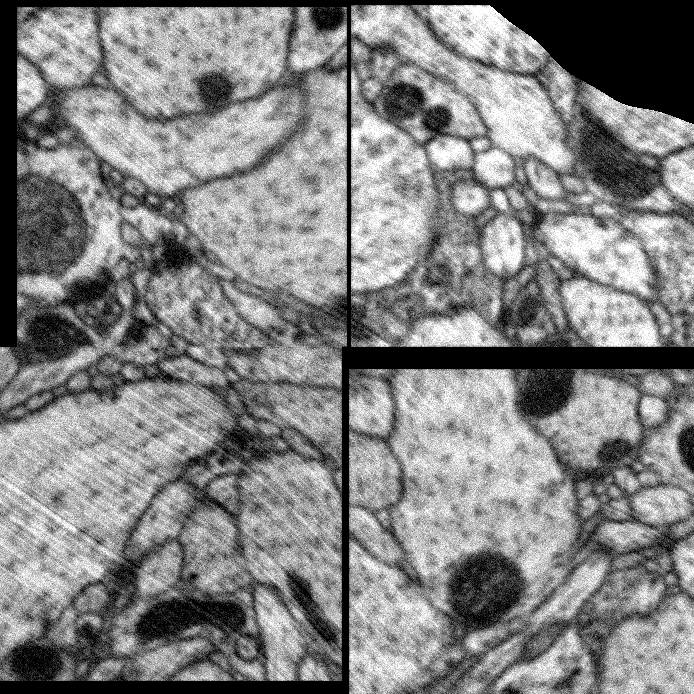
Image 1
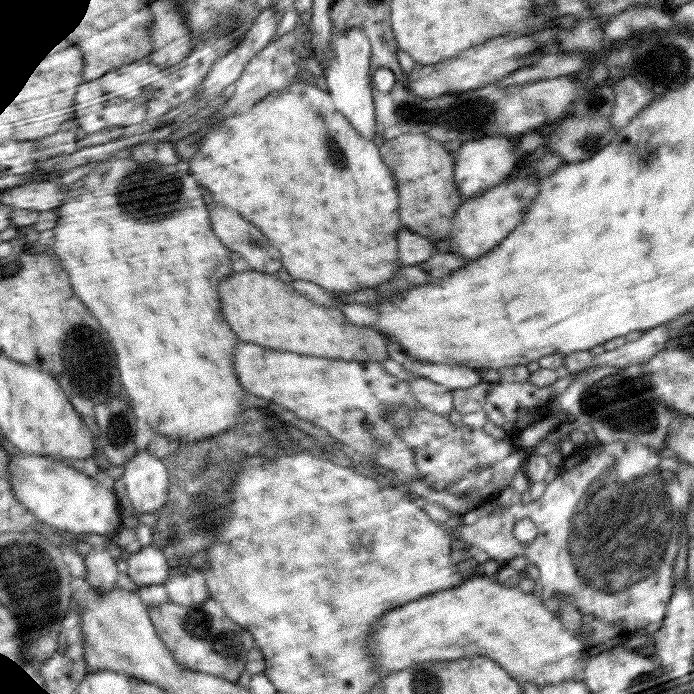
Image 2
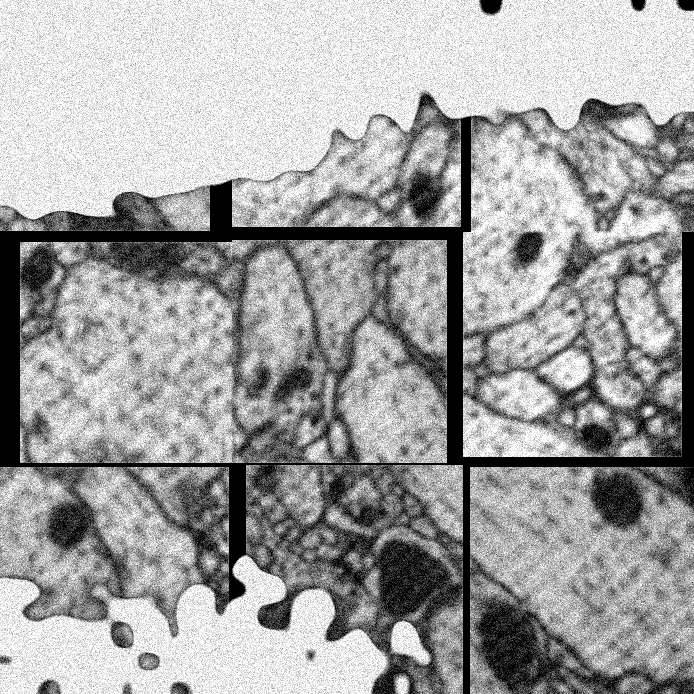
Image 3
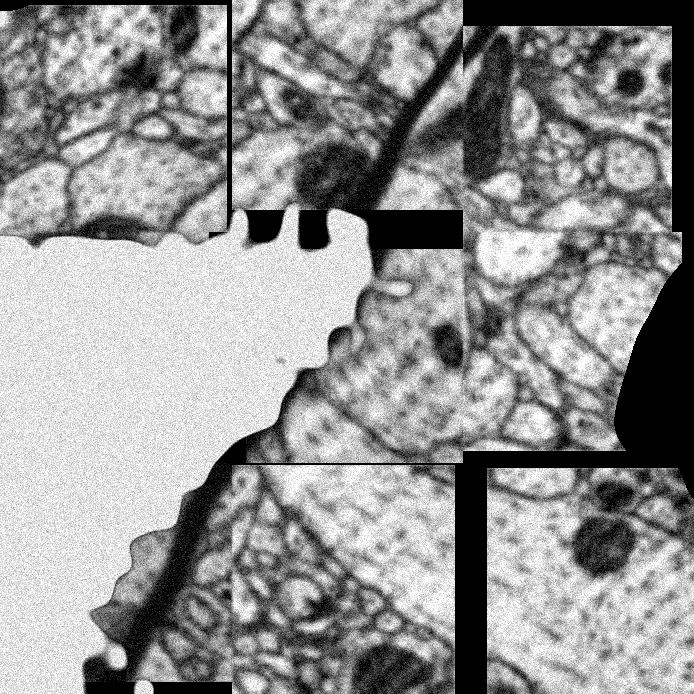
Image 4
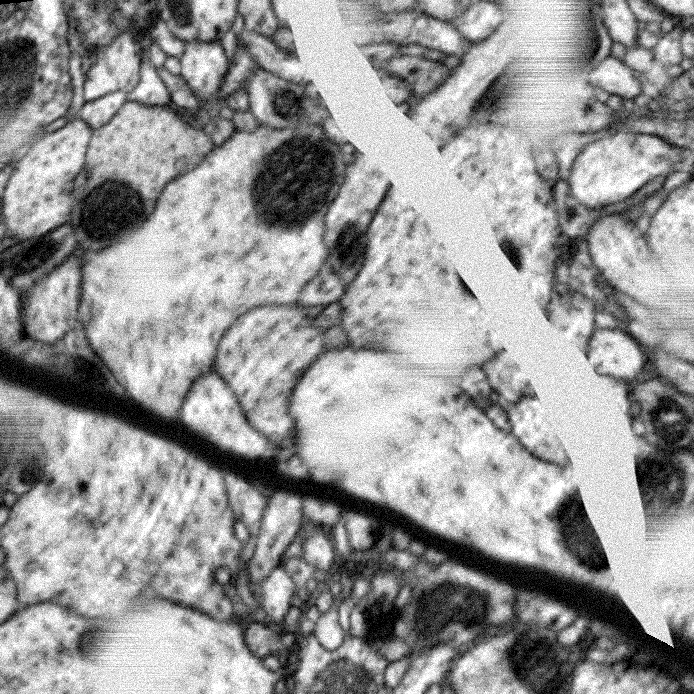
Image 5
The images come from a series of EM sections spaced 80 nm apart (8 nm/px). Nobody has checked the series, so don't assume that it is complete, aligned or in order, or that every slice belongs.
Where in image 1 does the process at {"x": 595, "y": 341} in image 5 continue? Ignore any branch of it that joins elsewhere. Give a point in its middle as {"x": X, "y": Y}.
{"x": 159, "y": 571}

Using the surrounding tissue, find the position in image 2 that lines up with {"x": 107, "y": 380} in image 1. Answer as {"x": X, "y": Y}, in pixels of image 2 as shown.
{"x": 541, "y": 363}

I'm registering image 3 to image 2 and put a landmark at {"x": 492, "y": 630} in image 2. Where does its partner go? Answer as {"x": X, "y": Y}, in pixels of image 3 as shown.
{"x": 151, "y": 571}

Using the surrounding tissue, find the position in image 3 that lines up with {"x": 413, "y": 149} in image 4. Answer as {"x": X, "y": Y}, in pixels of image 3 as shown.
{"x": 545, "y": 127}

